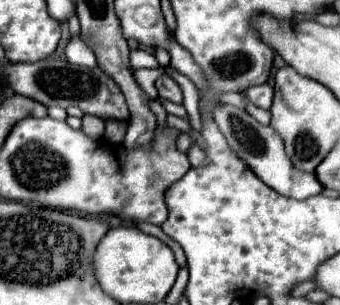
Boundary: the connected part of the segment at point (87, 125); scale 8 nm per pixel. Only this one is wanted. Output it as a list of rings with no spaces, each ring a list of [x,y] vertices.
[[[85,115],[82,118],[82,130],[83,132],[94,140],[100,140],[103,138],[105,131],[105,122],[102,119],[98,125],[98,118]]]

